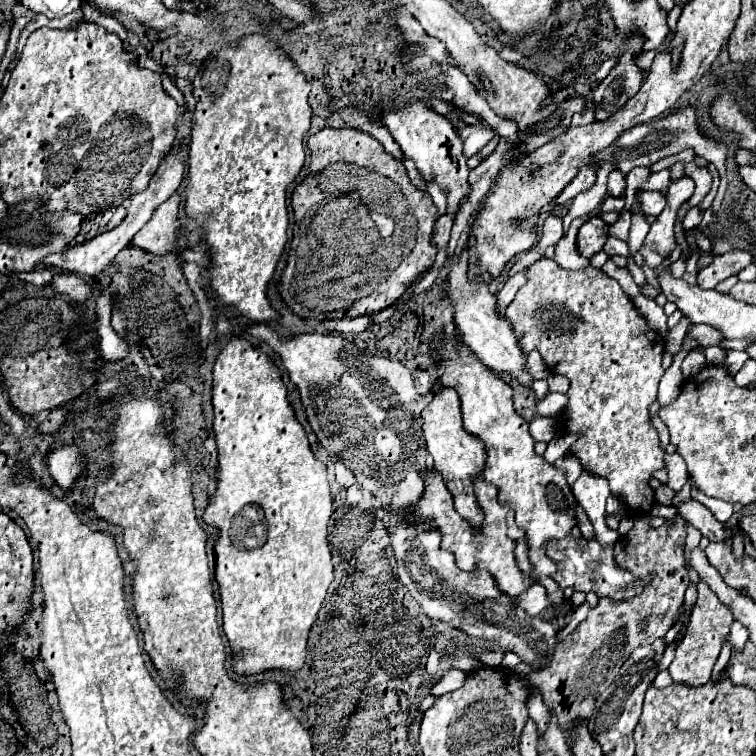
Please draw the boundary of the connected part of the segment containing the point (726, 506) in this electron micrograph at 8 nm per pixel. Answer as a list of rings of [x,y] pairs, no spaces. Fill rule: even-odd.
[[[690,479],[690,489],[692,489],[692,499],[698,499],[702,505],[706,505],[720,523],[726,523],[732,517],[732,513],[734,513],[734,505],[732,503],[726,503],[726,501],[720,501],[720,499],[710,499],[708,495],[704,495],[696,487],[694,479]]]

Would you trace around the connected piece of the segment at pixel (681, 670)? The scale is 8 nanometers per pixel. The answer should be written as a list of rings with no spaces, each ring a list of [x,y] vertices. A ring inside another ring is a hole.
[[[700,579],[700,583],[698,583],[698,601],[696,601],[694,611],[692,611],[688,633],[682,639],[682,643],[676,647],[676,657],[668,667],[674,683],[682,683],[682,685],[688,685],[688,687],[700,687],[700,685],[710,681],[712,667],[718,659],[722,643],[726,641],[726,637],[730,633],[732,621],[734,621],[732,611],[726,605],[722,605],[718,601],[716,593],[704,583],[704,579]]]

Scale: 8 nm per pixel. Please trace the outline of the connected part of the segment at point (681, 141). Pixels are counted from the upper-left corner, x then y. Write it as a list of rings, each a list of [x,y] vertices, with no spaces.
[[[682,109],[680,113],[674,113],[674,115],[668,115],[664,119],[656,119],[656,121],[648,121],[648,123],[642,123],[642,125],[636,125],[628,131],[624,131],[608,149],[602,149],[598,151],[592,159],[590,159],[590,167],[594,167],[596,171],[596,185],[586,191],[586,193],[580,193],[578,197],[572,199],[572,205],[570,205],[570,211],[568,215],[564,217],[564,231],[568,229],[568,225],[576,219],[576,217],[582,217],[586,213],[590,213],[604,197],[606,193],[606,181],[608,181],[608,175],[610,171],[620,171],[622,175],[628,175],[634,167],[650,167],[654,165],[656,161],[664,159],[664,157],[670,157],[670,155],[676,155],[680,153],[682,149],[686,147],[692,147],[696,149],[696,153],[706,159],[708,163],[712,163],[716,169],[718,169],[718,175],[720,177],[720,185],[717,191],[717,195],[712,203],[712,210],[718,216],[721,210],[722,201],[727,190],[727,170],[726,165],[722,165],[722,161],[726,159],[726,145],[722,143],[714,143],[712,139],[706,139],[700,135],[698,127],[696,127],[696,115],[694,115],[694,109]]]

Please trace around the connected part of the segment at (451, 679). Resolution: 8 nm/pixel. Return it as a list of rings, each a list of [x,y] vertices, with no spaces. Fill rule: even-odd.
[[[456,669],[444,671],[444,675],[442,675],[434,685],[432,685],[430,695],[444,695],[444,693],[456,691],[458,687],[462,687],[464,677],[466,677],[466,673],[464,673],[464,671],[456,671]]]

